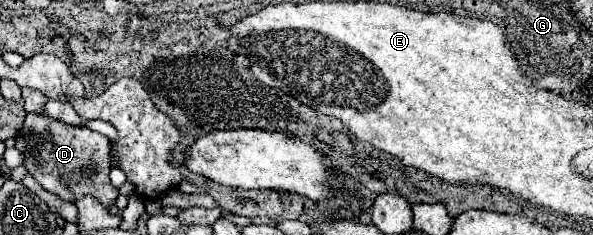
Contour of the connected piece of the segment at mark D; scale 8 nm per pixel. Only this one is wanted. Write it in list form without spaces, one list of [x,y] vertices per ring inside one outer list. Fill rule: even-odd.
[[[26,114],[24,126],[16,138],[16,148],[26,154],[24,166],[36,178],[36,182],[62,200],[74,202],[90,194],[100,198],[102,206],[108,208],[118,198],[118,190],[108,178],[110,140],[100,132],[94,132],[86,126],[68,126],[40,114]]]

